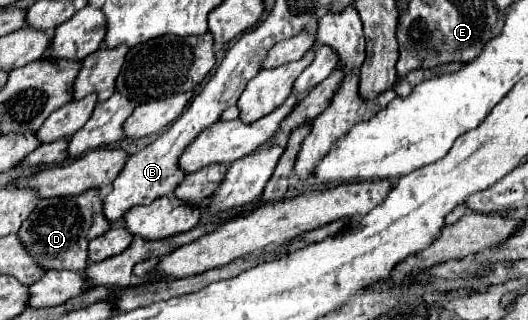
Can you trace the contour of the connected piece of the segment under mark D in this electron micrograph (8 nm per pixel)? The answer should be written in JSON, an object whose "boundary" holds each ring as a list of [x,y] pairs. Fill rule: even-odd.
{"boundary":[[[85,191],[81,195],[69,197],[51,197],[43,199],[35,213],[19,229],[19,237],[35,261],[43,269],[71,269],[83,271],[89,261],[87,245],[91,239],[107,233],[113,227],[111,221],[103,217],[103,199],[99,191]]]}

